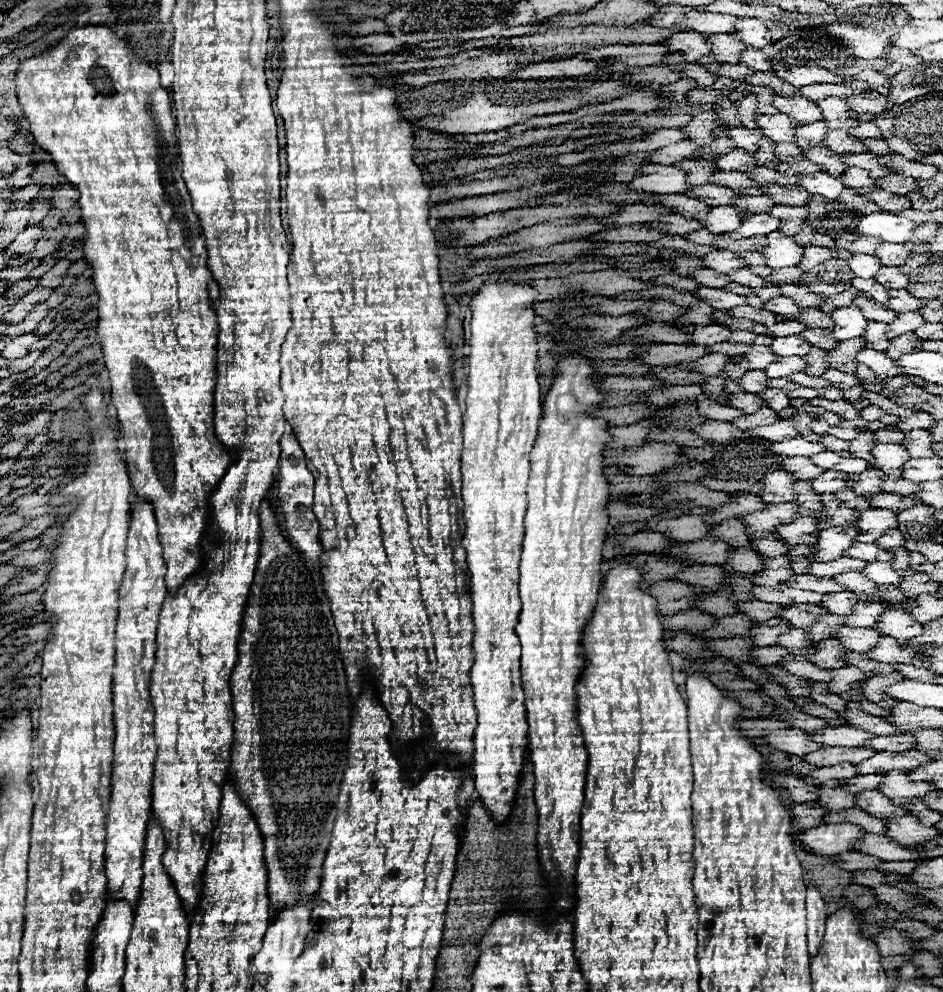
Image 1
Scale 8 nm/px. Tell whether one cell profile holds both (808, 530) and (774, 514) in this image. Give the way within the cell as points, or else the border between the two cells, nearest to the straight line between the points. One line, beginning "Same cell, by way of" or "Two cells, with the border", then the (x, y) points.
Two cells, with the border (775, 532), (778, 527), (791, 523), (792, 521), (794, 521), (794, 519), (799, 519), (803, 514)

